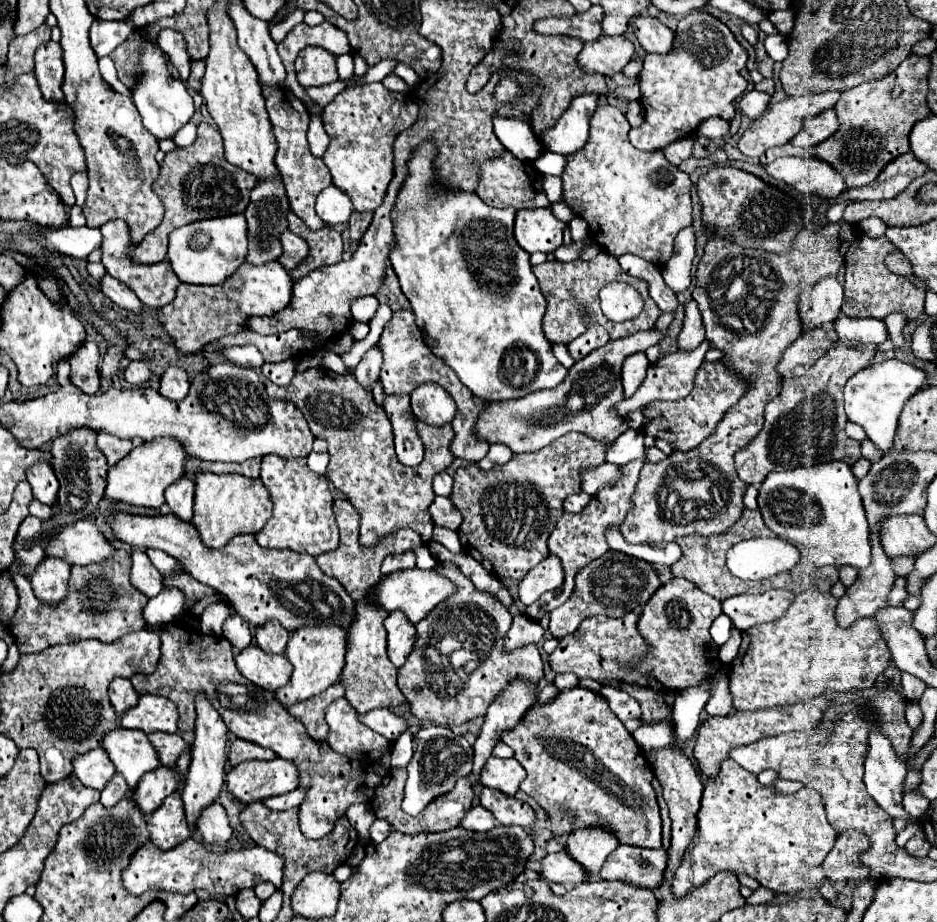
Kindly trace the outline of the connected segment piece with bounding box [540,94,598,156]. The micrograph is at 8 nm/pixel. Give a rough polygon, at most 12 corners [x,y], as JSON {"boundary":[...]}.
{"boundary":[[598,96],[574,98],[558,124],[540,136],[550,152],[586,146]]}

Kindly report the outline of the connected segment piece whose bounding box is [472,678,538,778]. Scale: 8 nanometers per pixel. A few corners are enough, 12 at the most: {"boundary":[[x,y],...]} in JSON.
{"boundary":[[512,680],[490,704],[474,744],[474,770],[490,758],[538,698],[538,686]]}

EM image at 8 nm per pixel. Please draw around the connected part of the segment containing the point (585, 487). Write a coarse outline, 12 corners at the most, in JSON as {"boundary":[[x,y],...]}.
{"boundary":[[604,462],[580,470],[582,492],[594,494],[618,476],[618,466]]}

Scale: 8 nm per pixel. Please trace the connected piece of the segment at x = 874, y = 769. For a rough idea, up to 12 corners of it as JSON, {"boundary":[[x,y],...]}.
{"boundary":[[870,728],[864,784],[892,818],[902,808],[906,762],[890,738]]}

